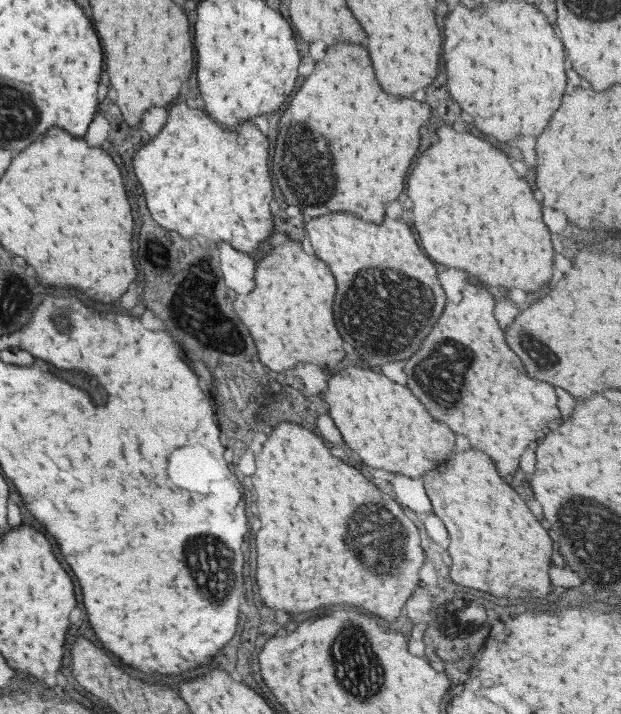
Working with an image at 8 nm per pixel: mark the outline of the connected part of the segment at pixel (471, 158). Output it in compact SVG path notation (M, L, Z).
M442 126L438 130L438 136L440 142L432 144L420 156L418 164L408 176L406 186L406 196L412 200L412 212L416 216L414 228L418 232L422 248L434 262L444 264L448 268L462 268L488 286L540 292L552 278L554 248L550 232L542 222L542 208L538 208L540 202L536 202L528 182L514 172L506 154L502 154L492 144L468 132L456 132L448 126Z

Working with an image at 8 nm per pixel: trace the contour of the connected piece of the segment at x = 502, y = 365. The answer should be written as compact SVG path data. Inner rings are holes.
M470 284L462 296L460 304L446 304L430 336L406 362L408 388L420 402L424 398L432 418L466 436L472 448L486 452L500 476L514 476L520 456L530 442L550 422L560 418L556 392L554 386L528 378L520 358L506 346L504 332L492 318L492 294Z

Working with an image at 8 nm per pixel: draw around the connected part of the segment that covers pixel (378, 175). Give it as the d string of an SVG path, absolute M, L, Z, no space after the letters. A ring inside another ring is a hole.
M336 44L328 48L326 58L318 62L280 118L272 166L274 181L280 184L289 206L300 208L312 218L330 212L349 212L367 222L380 224L384 220L386 204L396 200L404 190L406 172L420 146L420 128L428 118L428 104L412 98L394 98L380 88L366 48Z

